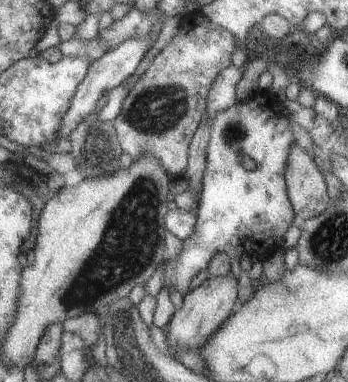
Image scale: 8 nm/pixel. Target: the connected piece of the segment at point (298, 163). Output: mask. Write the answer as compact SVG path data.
M293 142L288 149L284 182L297 222L304 222L319 215L330 202L320 169L297 142Z

